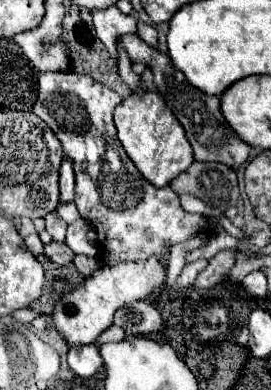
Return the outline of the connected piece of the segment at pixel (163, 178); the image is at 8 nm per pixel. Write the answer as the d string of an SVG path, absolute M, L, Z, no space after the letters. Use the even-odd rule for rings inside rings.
M144 90L144 94L138 92L122 100L114 110L114 124L118 128L118 140L122 142L126 154L136 164L140 174L156 188L168 186L194 162L194 156L190 152L192 148L186 140L182 124L172 116L170 108L158 92Z

